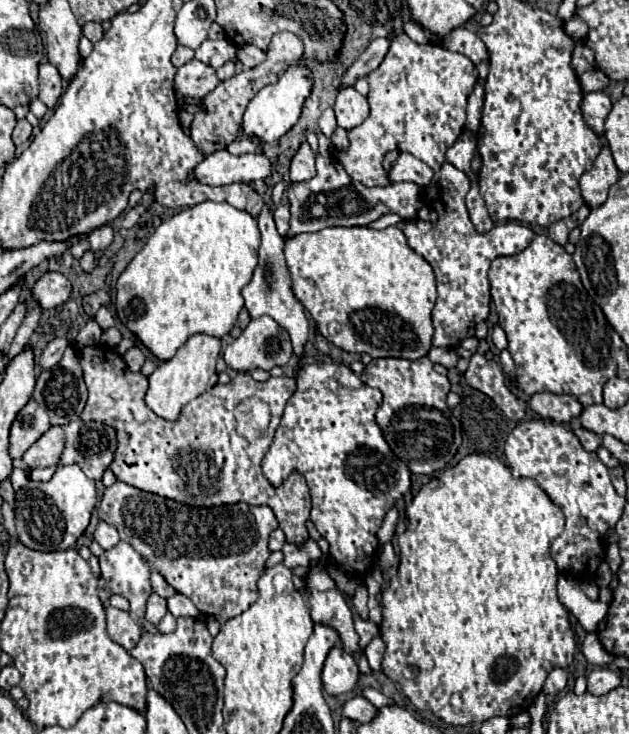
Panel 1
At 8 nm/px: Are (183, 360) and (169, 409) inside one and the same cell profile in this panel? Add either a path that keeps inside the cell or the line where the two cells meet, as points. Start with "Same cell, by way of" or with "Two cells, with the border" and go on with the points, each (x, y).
Same cell, by way of (176, 385)

